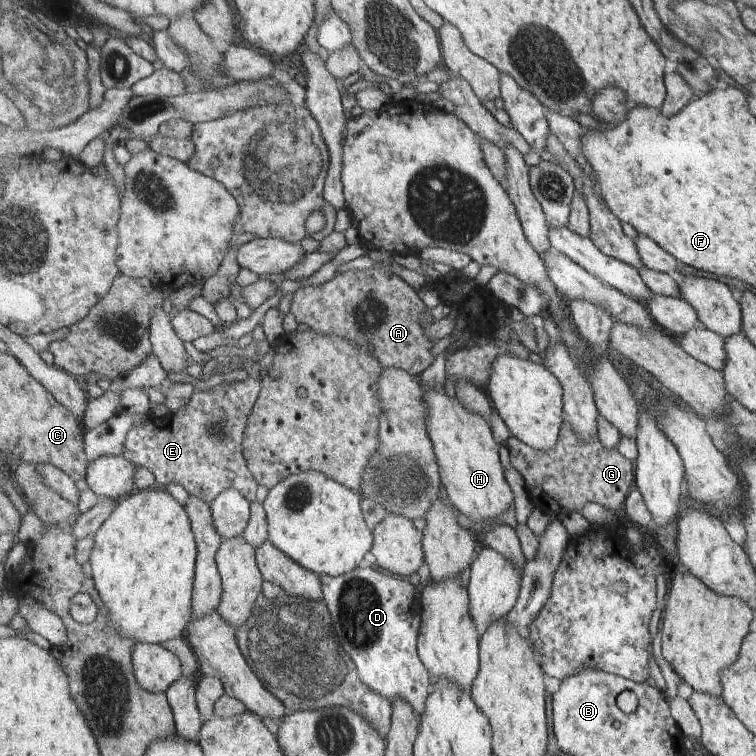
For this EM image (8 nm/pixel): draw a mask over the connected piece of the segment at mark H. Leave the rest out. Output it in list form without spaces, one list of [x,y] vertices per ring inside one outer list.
[[[443,386],[438,389],[425,388],[424,399],[428,406],[428,431],[434,442],[448,500],[471,519],[470,530],[477,531],[479,538],[483,539],[489,529],[498,525],[485,526],[483,522],[501,516],[515,502],[513,490],[505,480],[505,470],[499,456],[500,444],[494,436],[492,425],[482,414],[465,408],[457,397],[449,396]]]

